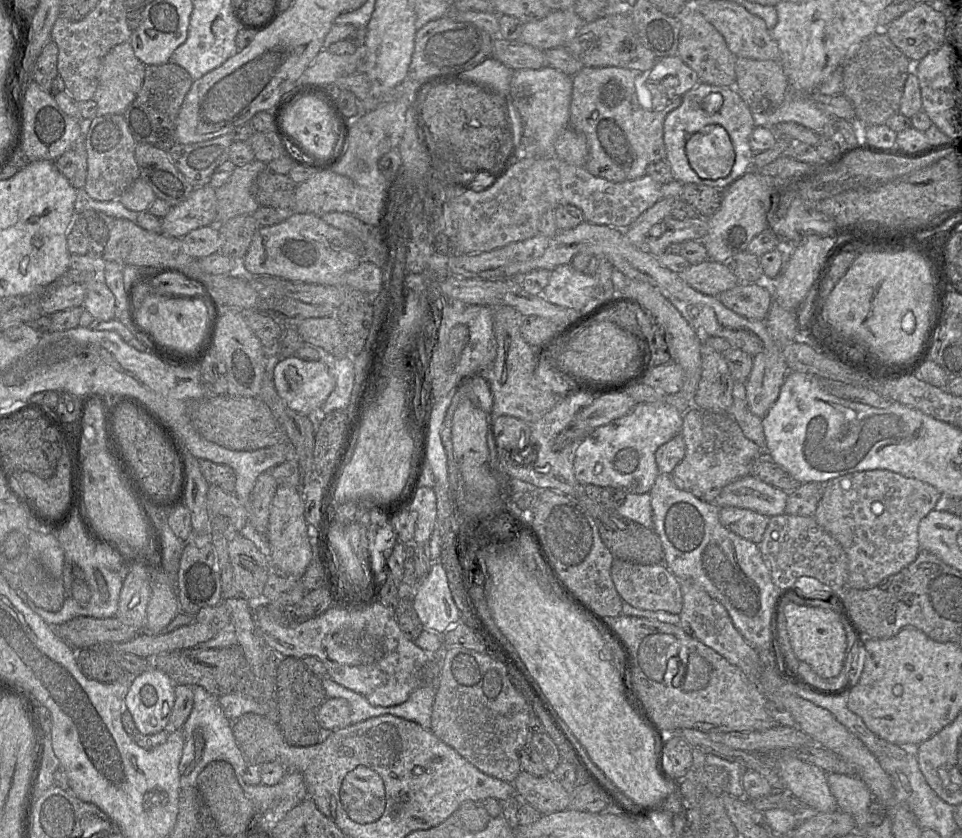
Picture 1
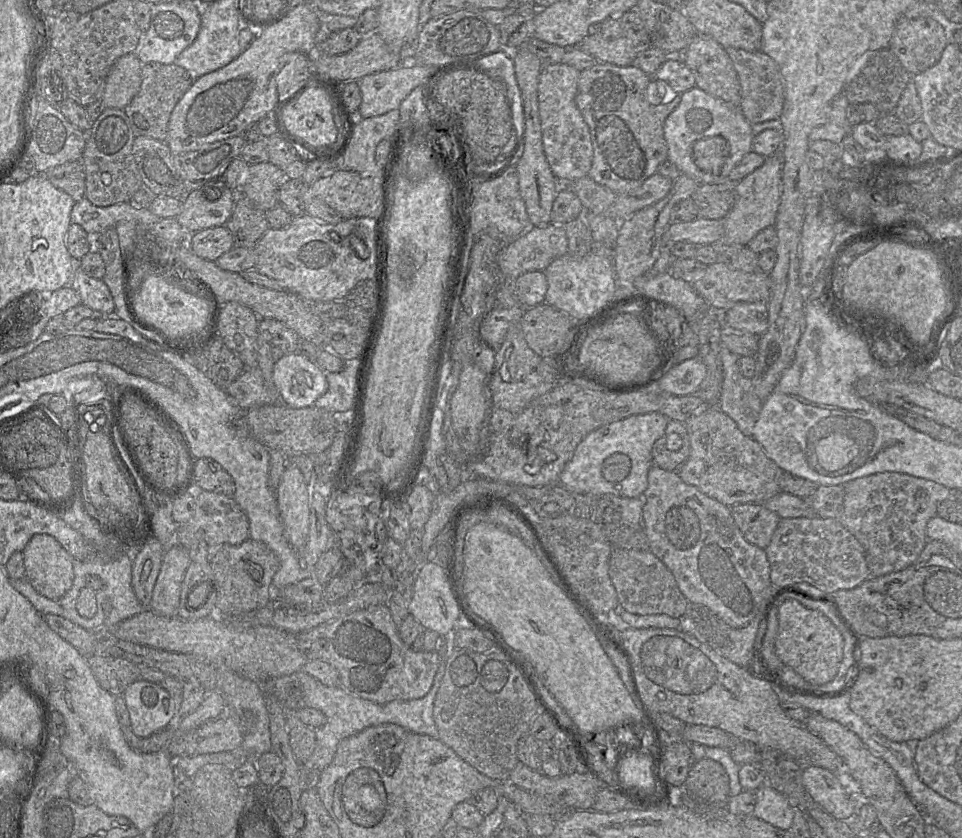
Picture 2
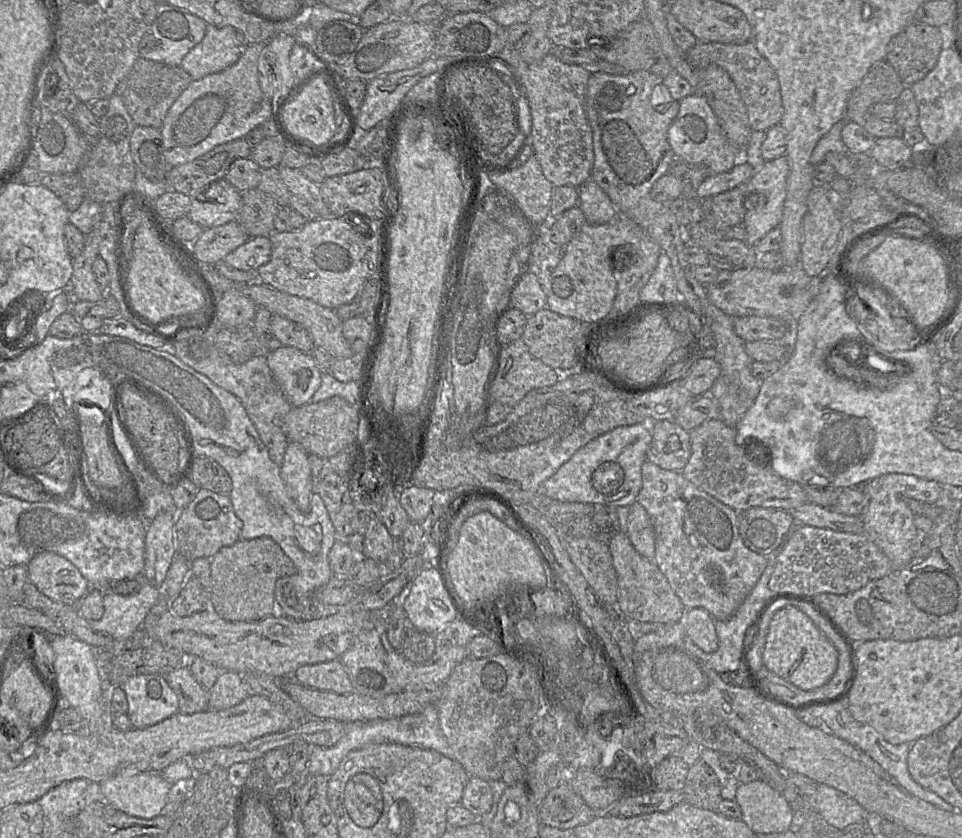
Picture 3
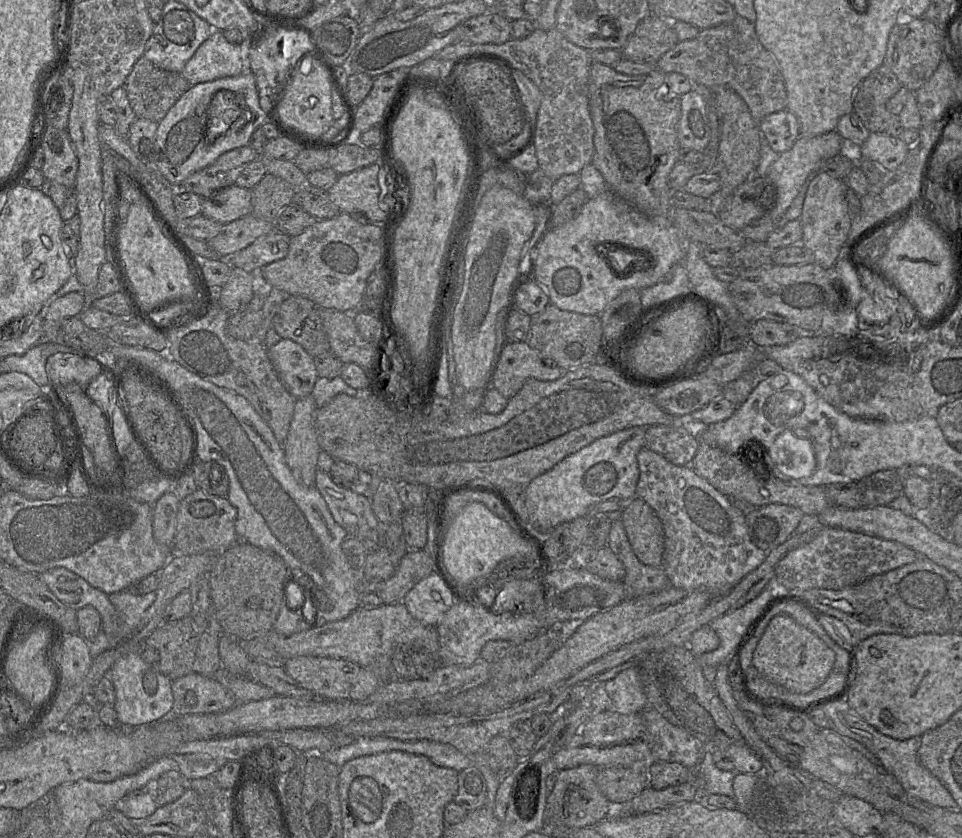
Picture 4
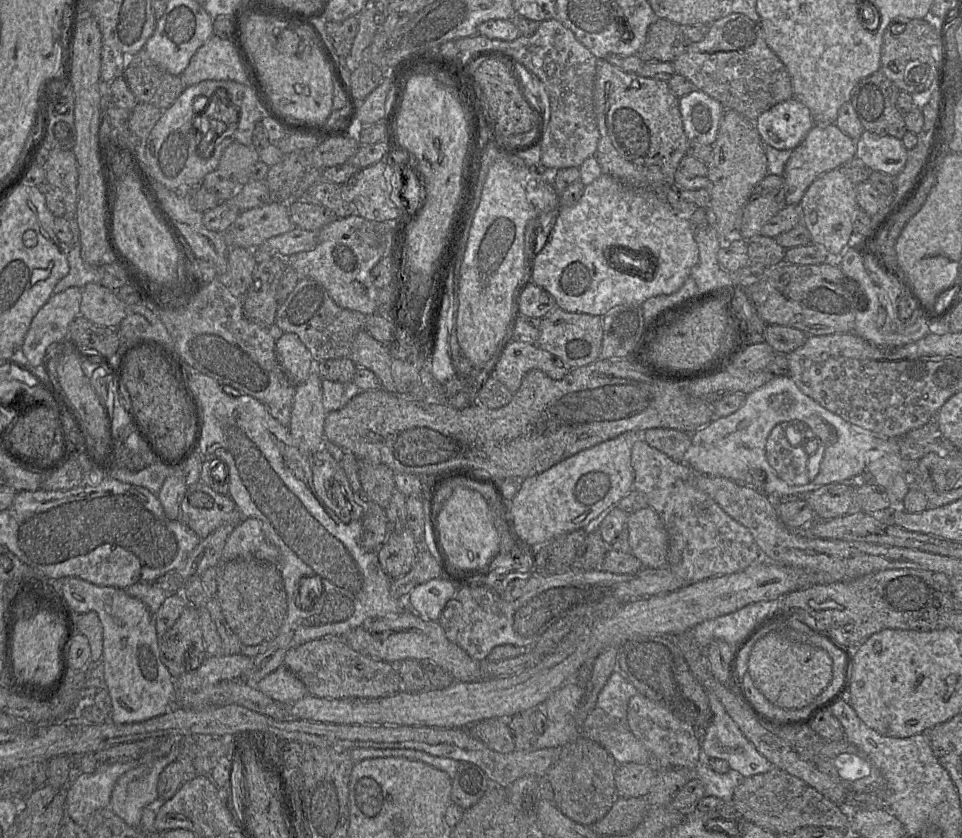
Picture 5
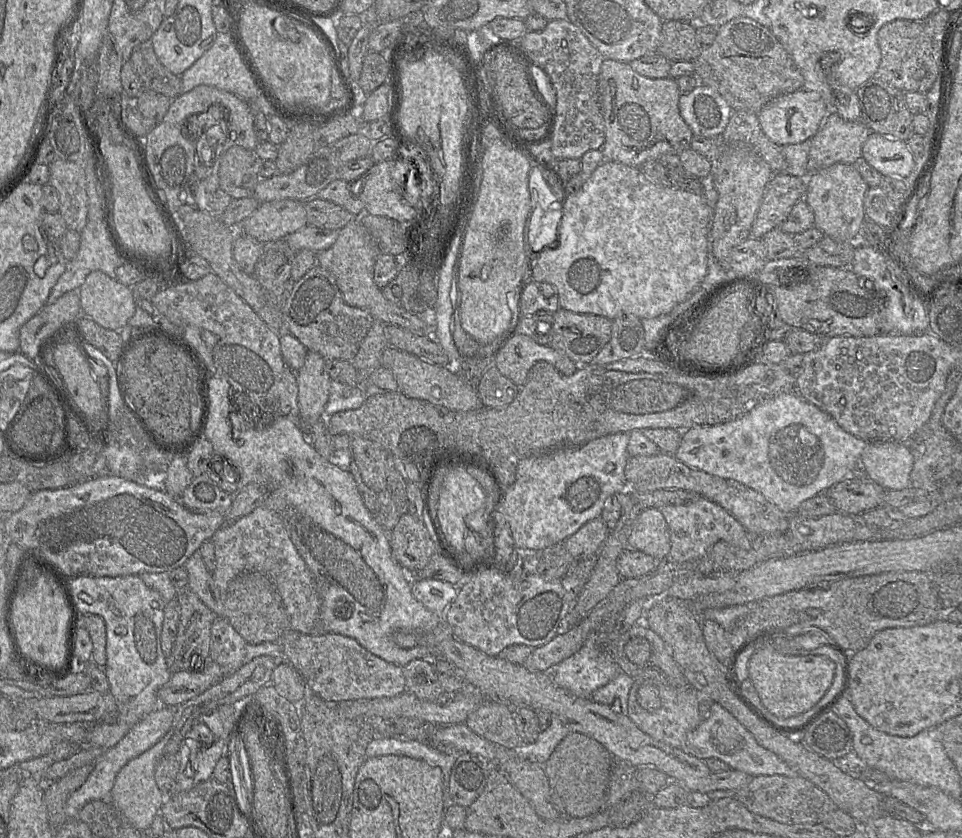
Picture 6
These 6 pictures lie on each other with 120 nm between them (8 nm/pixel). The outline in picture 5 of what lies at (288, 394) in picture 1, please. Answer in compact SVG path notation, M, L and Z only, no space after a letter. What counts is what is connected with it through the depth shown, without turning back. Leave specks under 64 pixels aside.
M283 332L275 343L280 366L295 385L303 383L315 370L315 362L303 342L294 333Z

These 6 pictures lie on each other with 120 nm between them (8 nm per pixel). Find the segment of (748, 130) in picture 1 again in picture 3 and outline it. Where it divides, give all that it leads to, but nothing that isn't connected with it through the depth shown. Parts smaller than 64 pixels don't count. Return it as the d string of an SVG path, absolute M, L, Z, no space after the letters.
M699 93L680 100L679 112L668 129L668 141L676 156L690 165L706 166L711 174L730 171L742 156L742 150L730 143L706 98Z

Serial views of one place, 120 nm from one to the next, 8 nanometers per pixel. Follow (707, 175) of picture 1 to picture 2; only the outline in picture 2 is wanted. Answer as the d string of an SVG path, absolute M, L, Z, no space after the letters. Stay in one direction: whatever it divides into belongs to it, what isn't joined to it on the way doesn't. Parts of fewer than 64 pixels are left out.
M721 136L697 140L693 157L697 166L712 175L718 175L729 153L729 144Z

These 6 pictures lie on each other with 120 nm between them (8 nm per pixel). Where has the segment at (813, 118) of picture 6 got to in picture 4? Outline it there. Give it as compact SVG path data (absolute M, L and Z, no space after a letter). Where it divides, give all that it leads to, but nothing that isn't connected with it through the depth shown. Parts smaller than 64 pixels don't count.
M787 108L764 117L759 122L759 129L778 154L790 150L800 137L798 120Z

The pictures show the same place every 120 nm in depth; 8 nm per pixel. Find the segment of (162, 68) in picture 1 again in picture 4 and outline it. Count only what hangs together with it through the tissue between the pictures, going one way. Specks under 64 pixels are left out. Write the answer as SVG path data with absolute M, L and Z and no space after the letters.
M144 55L135 63L123 85L136 117L145 118L157 123L166 116L171 107L190 86L189 81L181 73L161 69L155 66Z

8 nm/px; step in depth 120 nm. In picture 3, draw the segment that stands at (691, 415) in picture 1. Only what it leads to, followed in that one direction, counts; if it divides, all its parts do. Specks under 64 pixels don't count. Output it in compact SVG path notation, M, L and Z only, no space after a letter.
M722 418L707 419L689 433L691 455L682 473L686 479L721 503L737 512L752 507L793 511L808 503L803 486L778 475L769 466L762 448L749 440L743 443L744 447L737 445L735 427L726 424Z

